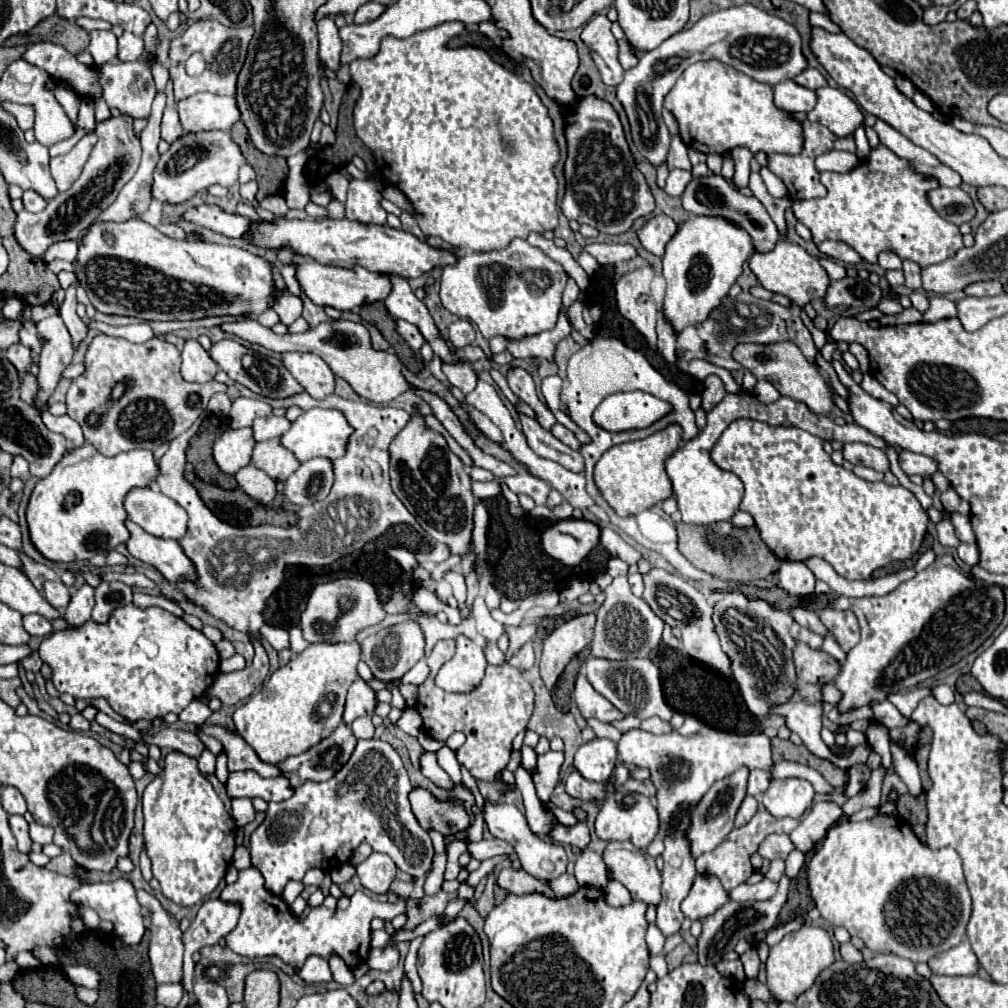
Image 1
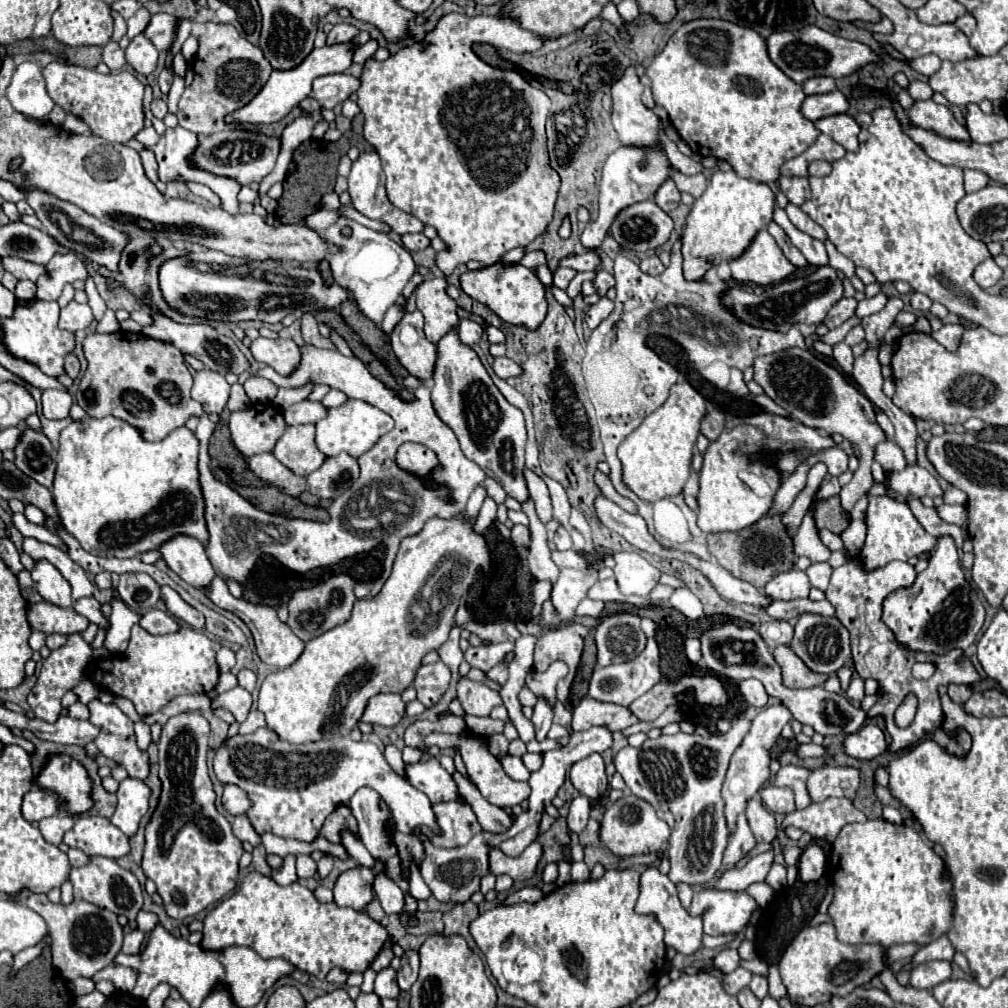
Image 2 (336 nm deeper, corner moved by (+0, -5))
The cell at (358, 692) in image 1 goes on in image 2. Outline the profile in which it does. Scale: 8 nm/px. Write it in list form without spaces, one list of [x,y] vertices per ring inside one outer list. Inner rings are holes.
[[[379,693],[369,699],[365,713],[361,717],[363,723],[371,725],[397,725],[405,715],[405,703],[397,693]]]

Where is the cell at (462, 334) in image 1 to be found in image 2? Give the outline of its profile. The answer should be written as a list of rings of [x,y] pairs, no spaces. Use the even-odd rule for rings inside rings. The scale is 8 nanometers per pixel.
[[[461,319],[461,321],[459,321],[459,327],[457,327],[457,335],[459,335],[459,341],[461,341],[463,345],[473,347],[473,345],[479,343],[479,339],[481,339],[481,335],[483,335],[483,327],[477,325],[477,323],[471,321],[471,319]]]

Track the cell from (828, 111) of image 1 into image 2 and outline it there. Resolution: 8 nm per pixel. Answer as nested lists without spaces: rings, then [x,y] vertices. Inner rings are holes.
[[[839,113],[839,115],[829,115],[829,117],[823,117],[819,121],[815,121],[815,127],[829,135],[833,141],[837,141],[843,149],[847,151],[855,151],[857,149],[857,135],[859,135],[859,125],[857,121],[847,115],[847,113]]]

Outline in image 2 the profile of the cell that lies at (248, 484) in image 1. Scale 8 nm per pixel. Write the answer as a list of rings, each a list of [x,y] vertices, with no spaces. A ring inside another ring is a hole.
[[[259,453],[253,455],[247,461],[249,469],[263,481],[267,481],[269,485],[275,485],[277,489],[281,489],[283,493],[291,495],[291,497],[299,497],[299,493],[303,493],[307,489],[305,477],[297,477],[293,475],[283,463],[279,463],[273,453]]]

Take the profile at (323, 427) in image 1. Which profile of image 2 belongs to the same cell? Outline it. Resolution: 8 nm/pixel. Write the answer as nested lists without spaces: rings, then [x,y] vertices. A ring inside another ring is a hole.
[[[349,399],[343,405],[335,407],[335,409],[327,409],[327,417],[323,417],[319,423],[315,423],[315,443],[319,447],[321,453],[325,453],[327,457],[335,457],[339,453],[349,453],[351,457],[359,457],[361,453],[365,453],[367,449],[371,449],[381,435],[385,435],[387,431],[393,429],[393,419],[379,411],[377,407],[371,407],[365,401],[355,401]]]

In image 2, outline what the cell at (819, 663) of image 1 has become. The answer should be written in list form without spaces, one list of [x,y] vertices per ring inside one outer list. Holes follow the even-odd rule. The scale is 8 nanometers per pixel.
[[[779,645],[773,651],[775,661],[781,665],[783,669],[783,683],[787,687],[815,687],[815,685],[823,685],[827,681],[827,675],[821,673],[813,673],[797,655],[795,651],[791,651],[791,647],[787,645]]]

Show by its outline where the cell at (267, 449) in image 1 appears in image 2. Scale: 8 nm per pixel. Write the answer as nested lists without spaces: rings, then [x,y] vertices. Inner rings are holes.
[[[295,425],[287,427],[283,437],[277,441],[273,455],[295,475],[309,475],[321,467],[325,455],[315,445],[315,427],[313,425]]]

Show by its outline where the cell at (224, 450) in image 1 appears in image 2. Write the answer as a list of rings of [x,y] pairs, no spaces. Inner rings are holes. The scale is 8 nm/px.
[[[273,403],[249,405],[243,411],[231,413],[229,419],[233,445],[243,459],[271,451],[285,429],[287,429],[285,419],[277,409],[277,405]]]

